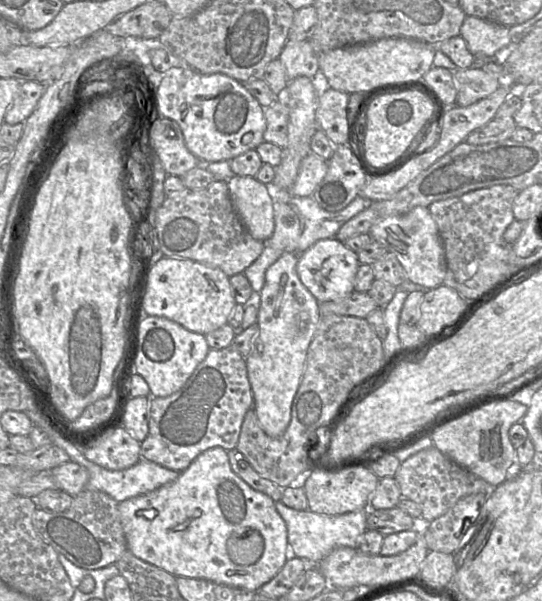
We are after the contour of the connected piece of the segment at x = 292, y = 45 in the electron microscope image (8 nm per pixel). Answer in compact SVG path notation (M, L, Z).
M288 39L278 58L285 67L287 84L298 76L313 78L319 71L318 54L309 40Z

